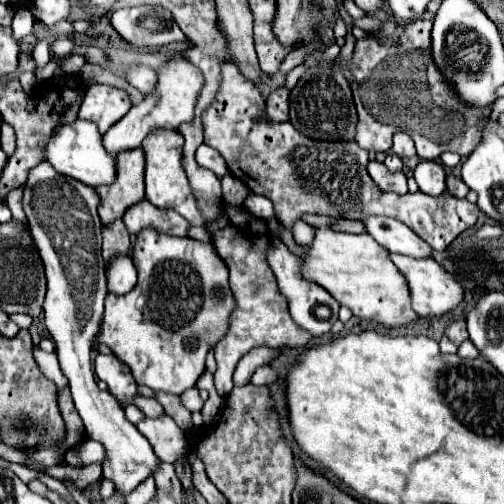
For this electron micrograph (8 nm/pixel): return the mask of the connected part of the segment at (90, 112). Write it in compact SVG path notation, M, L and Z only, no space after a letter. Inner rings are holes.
M93 84L89 92L85 92L85 100L79 108L81 120L93 120L101 134L109 130L115 122L119 122L131 108L131 100L125 90L105 86L105 84Z

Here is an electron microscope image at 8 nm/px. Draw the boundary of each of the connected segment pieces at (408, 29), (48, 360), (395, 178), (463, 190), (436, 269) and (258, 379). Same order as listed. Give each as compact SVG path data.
M419 18L419 20L415 20L413 24L403 24L403 26L401 26L401 24L395 24L395 22L385 22L379 32L369 34L369 36L363 38L363 40L357 40L355 52L353 52L353 58L351 58L351 64L341 62L339 58L337 58L335 62L337 62L343 70L349 70L351 76L353 76L353 80L351 80L351 90L353 90L353 98L355 98L355 106L357 106L357 114L359 114L357 144L359 144L363 150L367 150L367 152L371 152L371 150L373 150L373 152L389 152L389 150L391 150L391 138L393 138L395 132L409 132L409 134L413 136L413 140L417 142L417 144L415 144L417 156L419 156L421 160L437 160L439 154L441 154L441 152L447 152L447 150L449 150L449 152L457 152L457 154L461 154L461 156L469 156L469 154L475 150L475 146L479 144L479 140L481 140L481 124L483 124L483 120L491 114L491 108L475 108L475 106L465 104L465 102L457 96L453 84L451 84L451 82L443 76L443 72L437 68L437 64L433 62L433 54L431 54L431 20Z
M35 346L35 360L37 360L39 368L45 372L45 376L49 376L49 380L53 380L59 390L67 386L67 380L65 380L63 372L61 372L61 368L57 364L57 356L55 354L47 354L47 352L43 352L43 350L39 350Z
M373 160L367 166L369 176L373 178L373 182L383 190L383 192L395 192L395 194L407 194L407 178L403 172L399 174L391 174L385 164Z
M449 176L447 178L447 190L457 196L457 198L465 198L465 194L469 192L469 188L463 184L461 178L455 178L455 176Z
M389 254L391 262L399 268L403 278L409 284L409 296L411 296L411 306L419 316L439 316L445 314L453 308L459 306L463 300L461 286L453 276L449 276L433 258L413 258L413 256L403 256L403 254Z
M261 366L253 374L251 384L271 384L271 382L275 382L275 378L277 378L277 372L271 366Z

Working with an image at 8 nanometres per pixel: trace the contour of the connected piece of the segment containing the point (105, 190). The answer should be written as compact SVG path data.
M141 148L123 152L123 156L117 158L117 176L113 184L95 188L97 194L101 196L101 204L97 210L103 226L121 220L123 212L127 212L129 206L137 204L139 200L145 200L143 170L145 170L145 158Z

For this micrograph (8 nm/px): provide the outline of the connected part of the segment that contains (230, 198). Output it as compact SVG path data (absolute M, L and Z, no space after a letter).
M227 174L221 178L221 186L223 186L223 202L225 204L233 204L233 206L241 206L243 200L247 198L247 188L245 184L241 184L241 180L237 180L235 176Z

